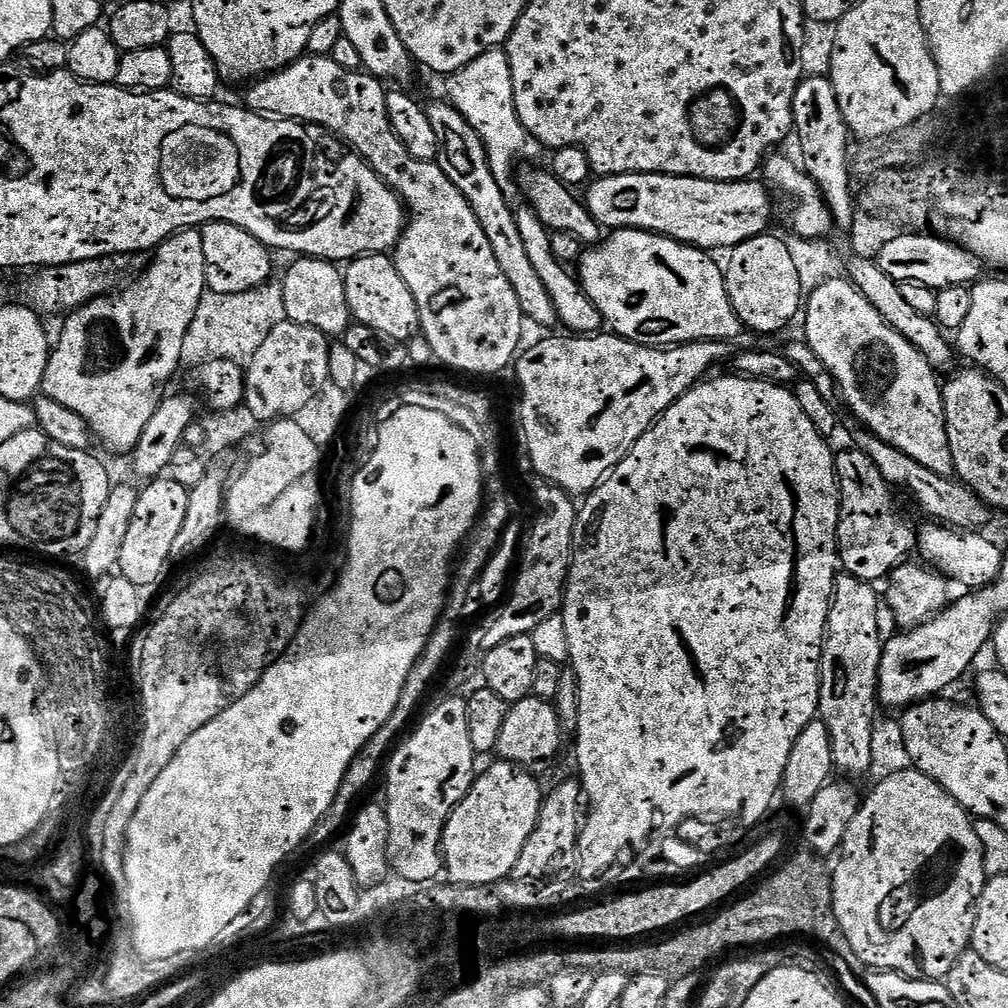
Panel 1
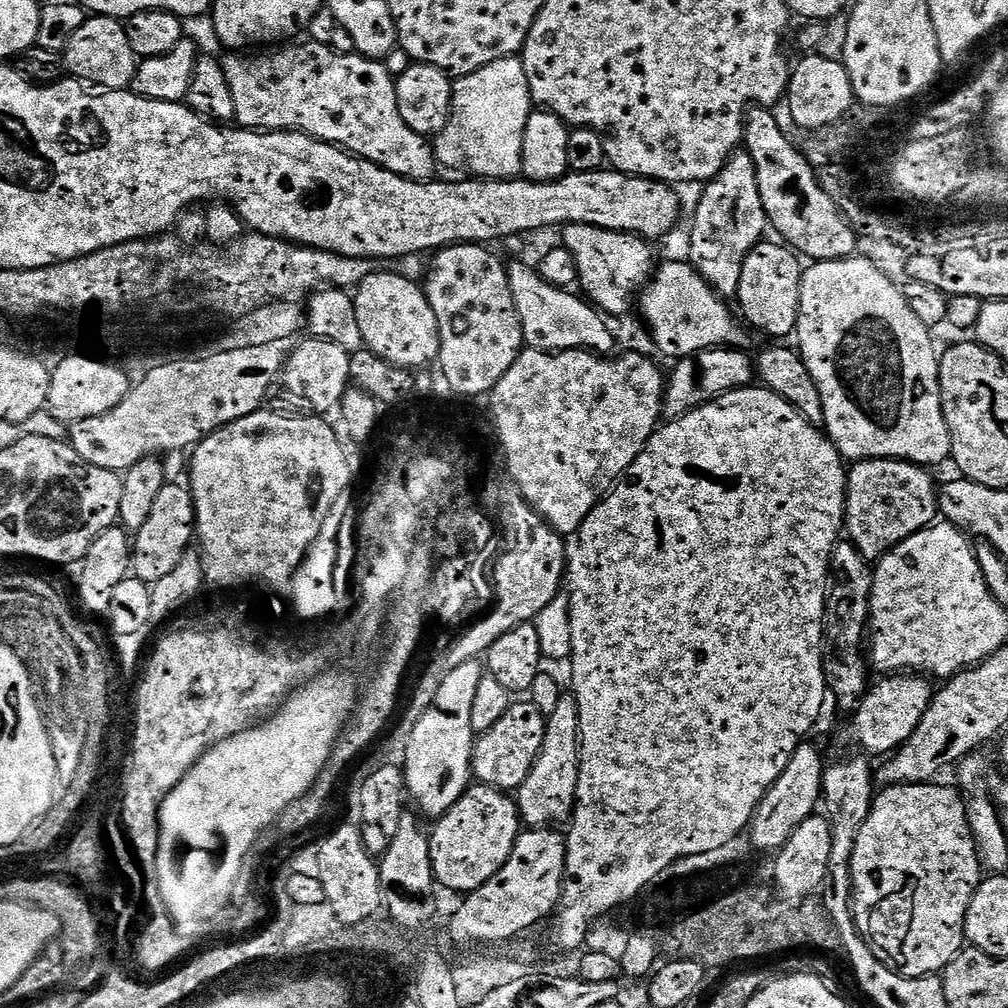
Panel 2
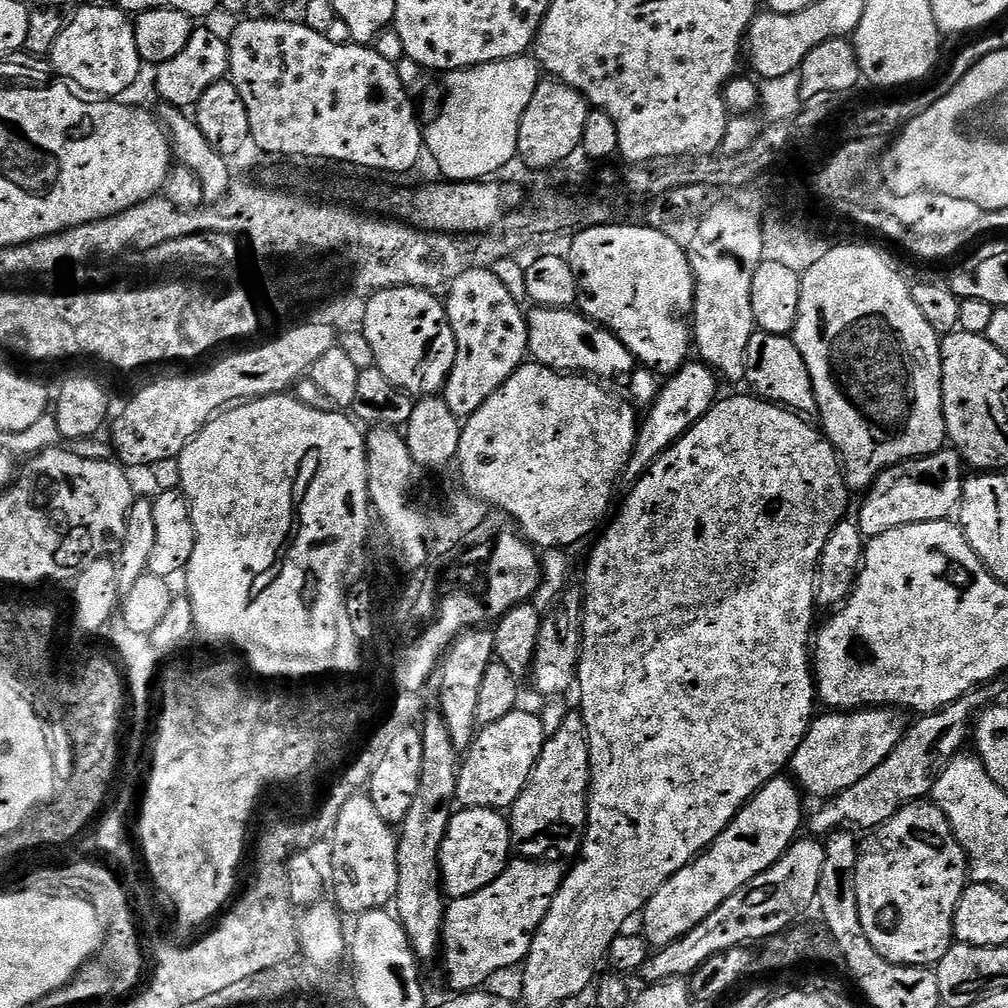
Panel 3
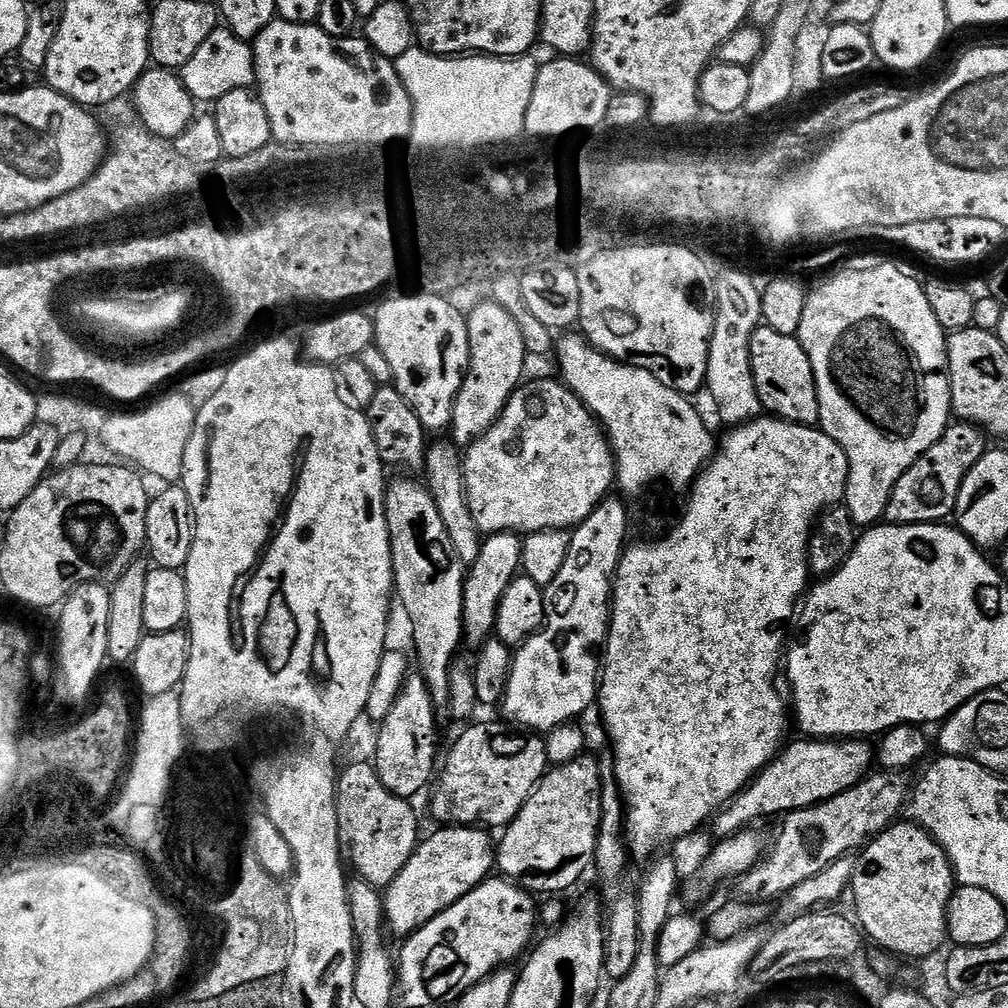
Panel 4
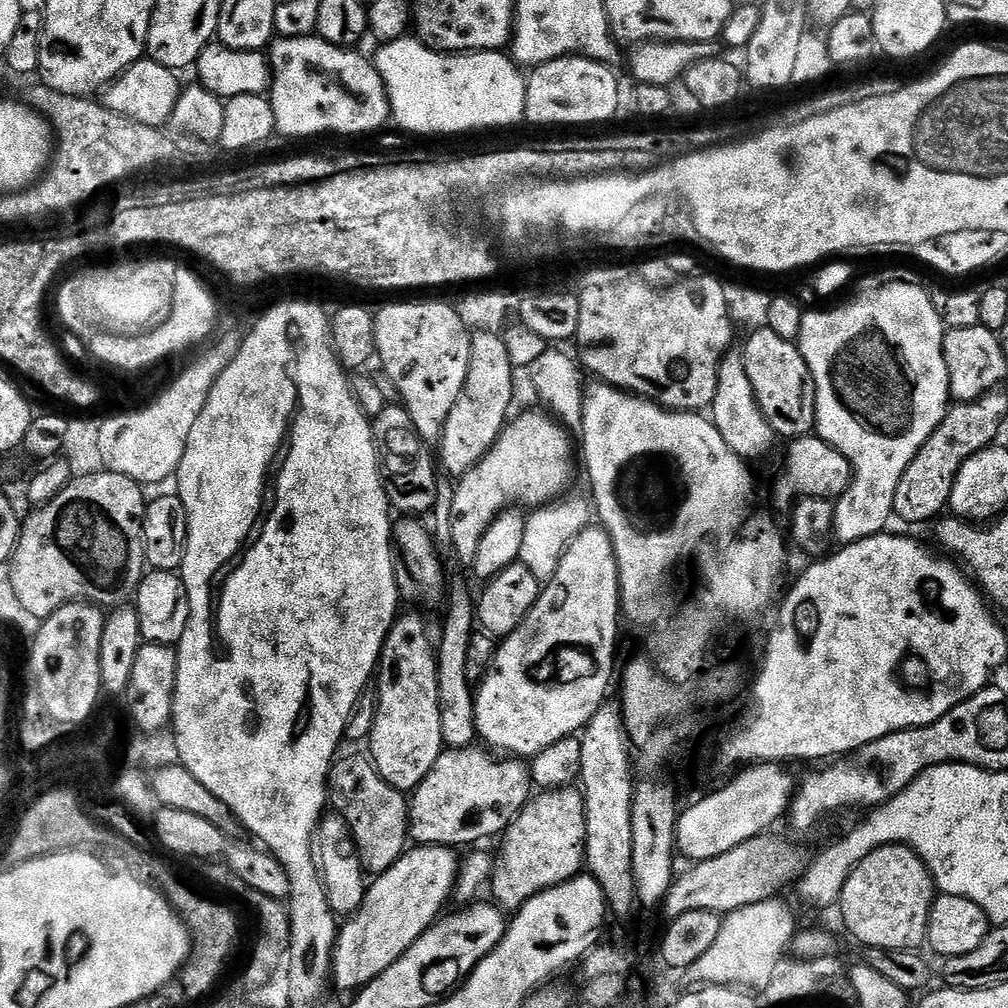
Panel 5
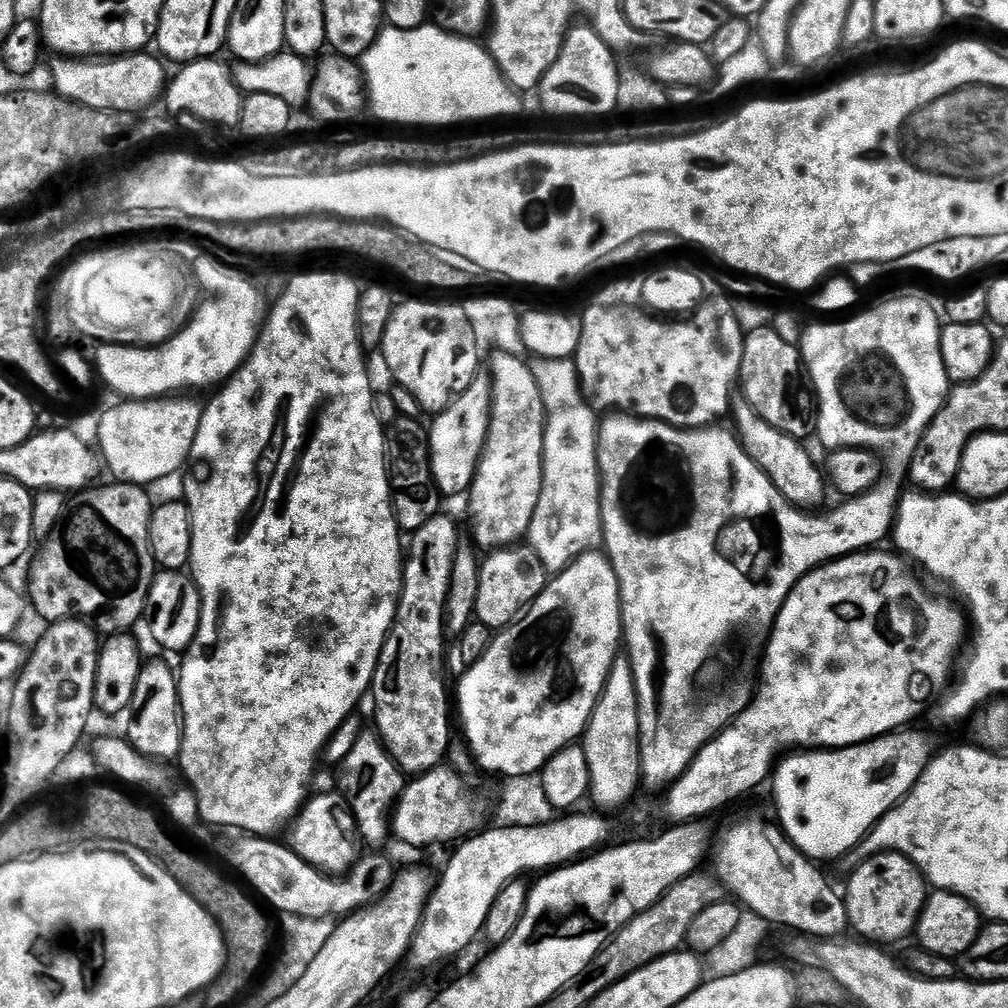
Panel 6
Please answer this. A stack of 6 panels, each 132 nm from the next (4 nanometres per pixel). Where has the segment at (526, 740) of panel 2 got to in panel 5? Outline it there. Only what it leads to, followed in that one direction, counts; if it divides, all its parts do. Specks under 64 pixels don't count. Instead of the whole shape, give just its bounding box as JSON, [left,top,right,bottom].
[408,747,534,845]

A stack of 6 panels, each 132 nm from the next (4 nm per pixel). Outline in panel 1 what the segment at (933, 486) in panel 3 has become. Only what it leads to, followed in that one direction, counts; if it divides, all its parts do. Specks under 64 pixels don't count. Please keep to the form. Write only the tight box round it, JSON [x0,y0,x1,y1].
[835,451,917,582]

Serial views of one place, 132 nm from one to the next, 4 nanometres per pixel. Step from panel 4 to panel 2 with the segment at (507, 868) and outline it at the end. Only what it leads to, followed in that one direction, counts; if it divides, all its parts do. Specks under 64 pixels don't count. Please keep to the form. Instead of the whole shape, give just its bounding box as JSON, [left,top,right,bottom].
[515,694,580,828]

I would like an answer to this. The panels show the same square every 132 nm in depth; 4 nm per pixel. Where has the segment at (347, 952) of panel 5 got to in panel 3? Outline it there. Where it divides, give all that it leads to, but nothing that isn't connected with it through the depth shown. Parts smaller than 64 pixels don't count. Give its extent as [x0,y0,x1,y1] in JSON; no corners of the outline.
[440,808,513,898]

